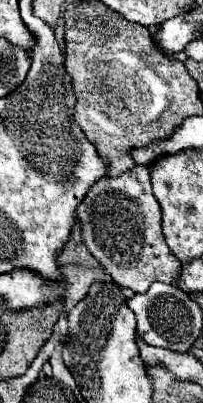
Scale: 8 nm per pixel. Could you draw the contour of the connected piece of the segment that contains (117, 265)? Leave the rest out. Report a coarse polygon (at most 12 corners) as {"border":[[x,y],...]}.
{"border":[[149,166],[101,178],[81,240],[133,292],[175,284]]}

